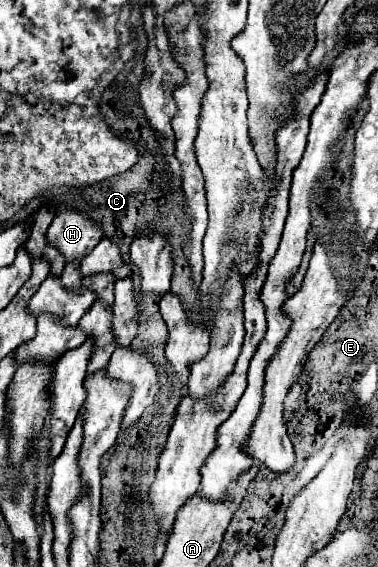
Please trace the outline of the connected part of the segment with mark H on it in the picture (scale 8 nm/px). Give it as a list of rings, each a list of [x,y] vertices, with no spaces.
[[[68,210],[52,220],[46,240],[66,262],[80,262],[102,240],[102,230],[86,214]]]

